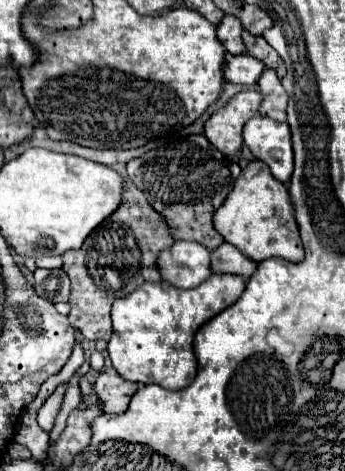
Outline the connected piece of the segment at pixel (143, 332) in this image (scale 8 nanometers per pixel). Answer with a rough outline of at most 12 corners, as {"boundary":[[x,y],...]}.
{"boundary":[[245,280],[145,282],[113,302],[107,352],[129,382],[187,388],[193,336]]}

